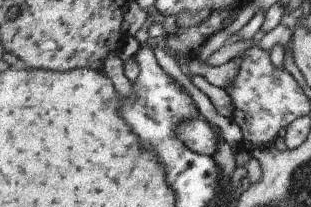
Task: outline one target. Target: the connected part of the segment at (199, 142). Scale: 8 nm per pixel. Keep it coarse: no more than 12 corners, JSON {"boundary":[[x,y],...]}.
{"boundary":[[183,119],[178,138],[187,149],[212,156],[216,137],[203,119]]}

